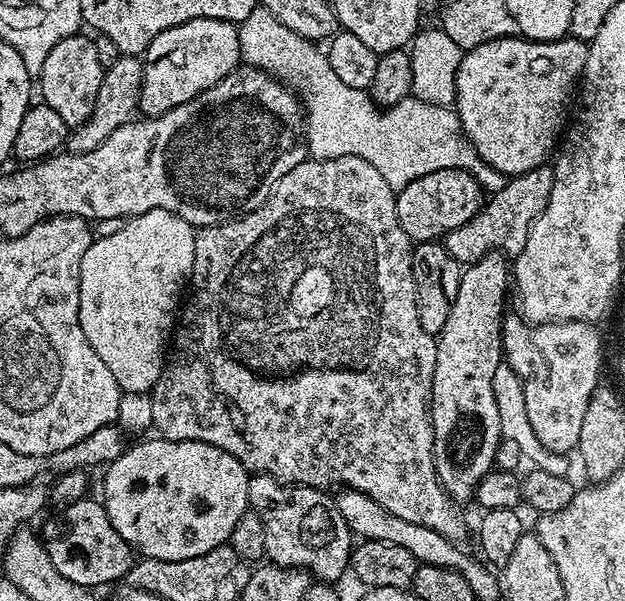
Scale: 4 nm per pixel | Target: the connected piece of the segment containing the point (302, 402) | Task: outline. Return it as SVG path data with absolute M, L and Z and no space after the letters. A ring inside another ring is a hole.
M353 155L333 159L305 158L303 163L294 165L290 173L276 182L270 197L266 197L258 209L216 227L199 228L194 241L190 290L170 339L170 354L164 364L164 372L150 392L154 405L153 428L165 439L214 445L233 455L249 473L269 475L280 483L321 489L332 489L335 483L341 483L341 488L374 497L386 513L394 513L394 517L402 517L402 521L426 525L426 529L434 529L434 533L442 533L442 537L447 539L463 540L468 531L468 523L460 512L463 510L445 491L434 465L430 400L436 339L426 333L426 329L422 329L422 321L418 321L413 246L412 239L406 237L402 225L398 225L396 192L386 185L386 177L382 177L370 161L362 161L362 157Z

